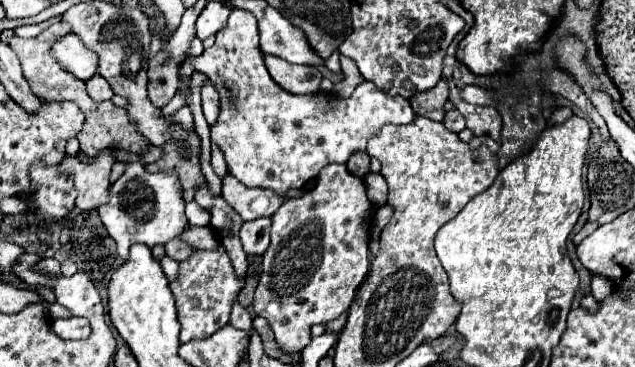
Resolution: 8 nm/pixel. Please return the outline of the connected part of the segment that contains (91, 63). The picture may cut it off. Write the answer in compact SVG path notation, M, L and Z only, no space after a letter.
M75 34L61 36L51 46L51 56L61 64L61 68L79 80L87 80L97 74L97 54L85 48L85 44Z

